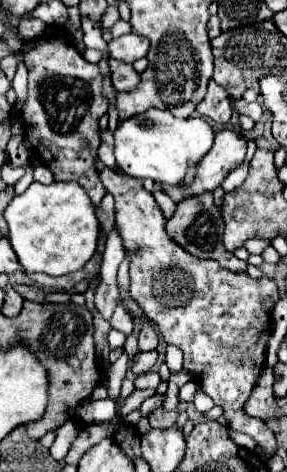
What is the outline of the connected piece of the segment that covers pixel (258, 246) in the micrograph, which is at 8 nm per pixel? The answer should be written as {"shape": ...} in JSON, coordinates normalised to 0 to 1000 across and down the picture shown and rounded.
{"shape":[[[878,502],[878,506],[864,506],[864,511],[850,515],[850,523],[864,528],[864,536],[892,536],[892,540],[906,540],[934,519],[941,519],[941,515],[934,515],[927,506],[913,506],[913,502]]]}

